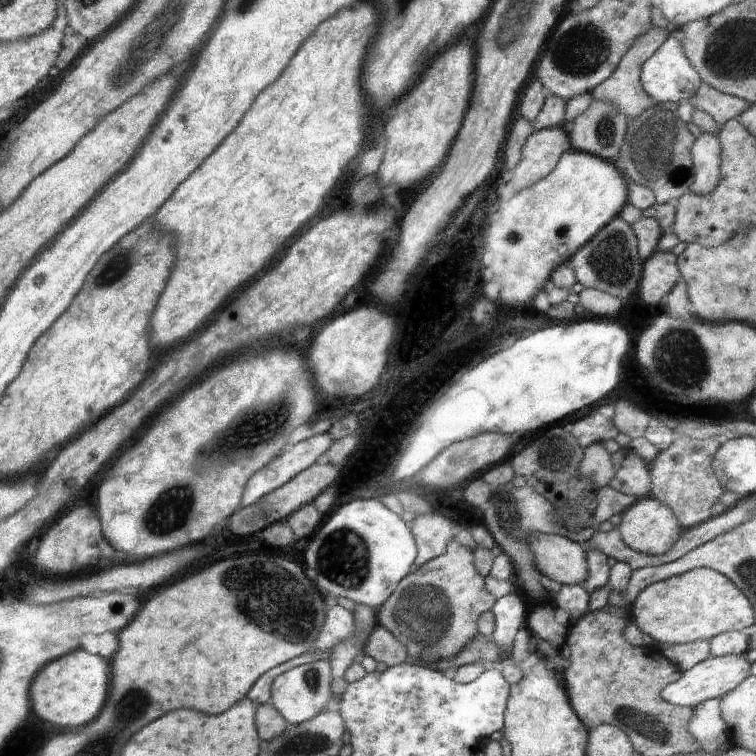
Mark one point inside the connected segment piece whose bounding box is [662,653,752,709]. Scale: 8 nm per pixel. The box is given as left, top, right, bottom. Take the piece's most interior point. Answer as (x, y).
(714, 677)

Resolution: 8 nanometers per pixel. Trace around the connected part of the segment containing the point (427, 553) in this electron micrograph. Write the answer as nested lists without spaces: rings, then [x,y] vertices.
[[[428,514],[416,517],[412,522],[412,533],[415,534],[416,545],[419,546],[419,560],[416,565],[422,565],[434,558],[444,555],[452,542],[452,522],[440,514]]]

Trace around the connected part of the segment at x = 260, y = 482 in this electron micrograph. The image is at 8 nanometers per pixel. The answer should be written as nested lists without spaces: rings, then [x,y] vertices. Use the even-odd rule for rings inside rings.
[[[326,432],[296,444],[296,450],[286,450],[280,454],[276,460],[272,460],[272,464],[268,464],[268,468],[262,468],[256,472],[256,476],[252,476],[248,492],[244,492],[243,505],[246,507],[255,504],[274,488],[280,488],[299,472],[322,460],[333,442],[333,437]]]

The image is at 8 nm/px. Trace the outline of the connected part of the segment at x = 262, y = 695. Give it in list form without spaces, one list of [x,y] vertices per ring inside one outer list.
[[[313,649],[312,652],[306,652],[304,655],[296,656],[296,659],[288,660],[288,662],[284,662],[283,664],[264,672],[264,674],[254,682],[254,686],[250,688],[246,698],[250,698],[250,700],[254,701],[256,706],[270,703],[272,684],[282,672],[291,670],[296,666],[304,665],[306,662],[314,662],[314,660],[329,660],[330,658],[331,650],[318,652],[318,650],[315,649]]]

